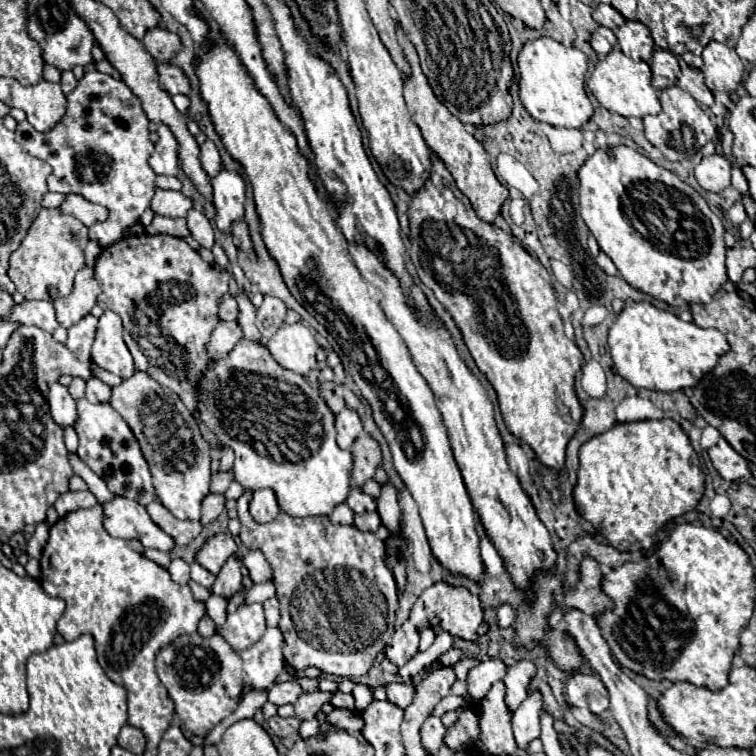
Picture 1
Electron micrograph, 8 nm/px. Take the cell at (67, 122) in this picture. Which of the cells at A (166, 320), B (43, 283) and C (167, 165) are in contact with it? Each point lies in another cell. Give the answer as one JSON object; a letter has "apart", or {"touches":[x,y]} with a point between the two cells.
{"A":{"touches":[112,243]},"B":{"touches":[88,234]},"C":{"touches":[150,164]}}

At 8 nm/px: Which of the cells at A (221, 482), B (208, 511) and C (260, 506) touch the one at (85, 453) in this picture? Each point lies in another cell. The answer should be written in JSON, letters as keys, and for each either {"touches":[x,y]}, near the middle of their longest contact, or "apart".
{"A":"apart","B":"apart","C":"apart"}

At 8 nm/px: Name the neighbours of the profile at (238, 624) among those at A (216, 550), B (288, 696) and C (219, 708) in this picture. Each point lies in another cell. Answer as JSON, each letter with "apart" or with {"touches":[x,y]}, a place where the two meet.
{"A":"apart","B":"apart","C":{"touches":[226,642]}}

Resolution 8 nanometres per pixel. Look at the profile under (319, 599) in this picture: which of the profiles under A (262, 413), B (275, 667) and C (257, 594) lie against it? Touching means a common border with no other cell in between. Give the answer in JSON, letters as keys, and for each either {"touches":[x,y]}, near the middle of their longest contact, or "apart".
{"A":{"touches":[302,517]},"B":{"touches":[282,641]},"C":{"touches":[274,587]}}

